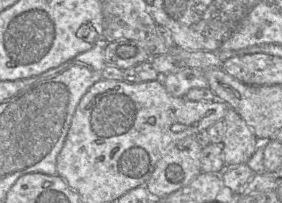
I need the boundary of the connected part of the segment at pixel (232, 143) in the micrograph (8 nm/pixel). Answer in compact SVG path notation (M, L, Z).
M232 108L227 109L222 121L225 126L222 141L225 167L247 164L256 151L257 137Z

